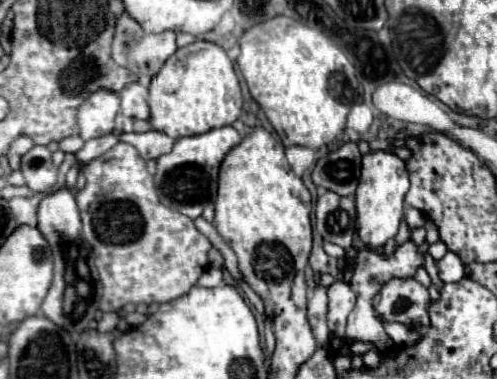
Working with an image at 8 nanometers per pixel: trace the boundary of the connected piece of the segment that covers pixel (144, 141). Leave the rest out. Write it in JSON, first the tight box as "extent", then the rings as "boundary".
{"extent":[119,130,173,160],"boundary":[[[149,130],[143,134],[119,134],[119,138],[131,146],[135,146],[139,150],[139,154],[145,160],[157,160],[161,154],[169,154],[169,150],[173,148],[173,138],[169,138],[163,132],[157,130]]]}

